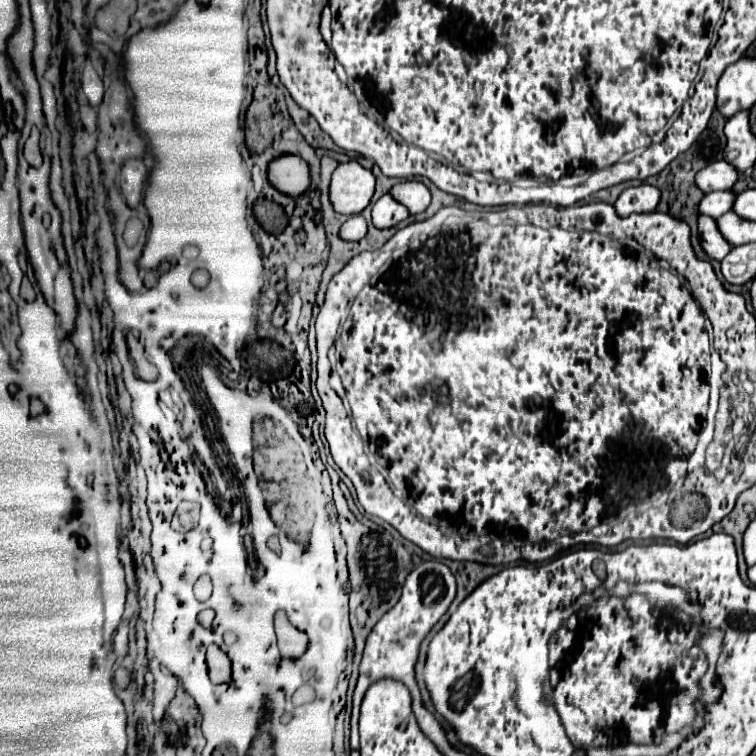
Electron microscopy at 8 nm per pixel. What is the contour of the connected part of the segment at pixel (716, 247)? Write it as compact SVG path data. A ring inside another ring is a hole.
M698 217L698 233L700 233L702 249L706 251L708 257L716 261L722 261L728 255L728 251L732 249L728 241L724 241L720 231L716 229L716 221L712 217Z

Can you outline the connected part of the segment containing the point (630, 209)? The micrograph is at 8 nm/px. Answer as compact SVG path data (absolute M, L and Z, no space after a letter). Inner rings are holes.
M638 185L622 191L618 201L614 203L614 209L618 217L628 217L632 213L650 213L656 209L660 201L660 191L652 185Z

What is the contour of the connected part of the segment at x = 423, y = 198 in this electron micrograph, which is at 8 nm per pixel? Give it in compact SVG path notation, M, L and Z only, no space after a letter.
M400 181L390 189L390 193L400 201L400 205L406 205L410 215L422 213L430 205L430 191L420 181Z

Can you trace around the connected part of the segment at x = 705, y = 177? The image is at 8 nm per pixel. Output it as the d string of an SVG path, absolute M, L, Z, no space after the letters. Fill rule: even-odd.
M716 161L696 173L696 187L702 193L712 193L712 191L726 191L730 189L738 179L736 169L728 165L726 161Z

